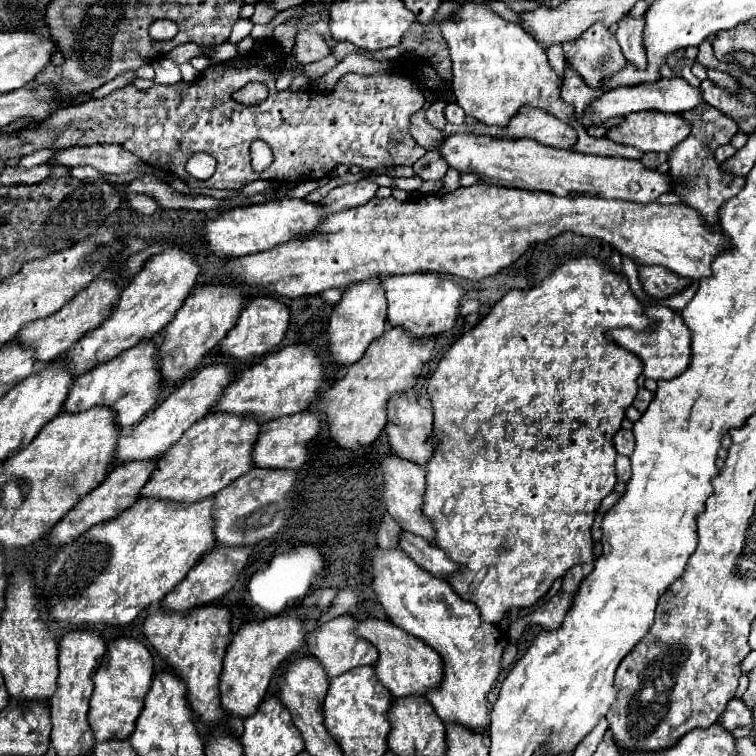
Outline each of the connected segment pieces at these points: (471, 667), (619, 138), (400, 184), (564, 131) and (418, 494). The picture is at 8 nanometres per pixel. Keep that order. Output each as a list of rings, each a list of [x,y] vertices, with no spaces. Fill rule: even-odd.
[[[377,549],[373,555],[373,573],[373,589],[389,619],[425,641],[443,659],[445,681],[437,691],[425,695],[435,713],[445,723],[457,723],[483,733],[489,723],[487,693],[501,673],[501,659],[507,649],[507,639],[501,629],[481,621],[475,603],[461,599],[445,579],[433,577],[429,571],[417,567],[417,563],[399,549]]]
[[[639,111],[629,113],[619,125],[607,129],[611,141],[635,147],[643,153],[665,151],[669,153],[677,143],[689,135],[689,123],[681,115]]]
[[[399,177],[399,179],[395,179],[395,187],[397,189],[405,189],[405,191],[415,191],[415,189],[419,189],[421,187],[421,177]]]
[[[525,107],[525,111],[517,111],[517,115],[509,121],[509,127],[501,131],[501,127],[485,127],[485,123],[475,125],[451,125],[447,123],[443,129],[443,135],[453,133],[483,133],[489,137],[509,137],[509,139],[521,139],[529,137],[541,145],[569,149],[577,141],[575,129],[571,129],[567,123],[561,123],[555,115],[547,115],[547,111],[541,111],[537,107]]]
[[[389,455],[383,459],[383,473],[385,473],[385,505],[389,515],[401,525],[403,531],[409,531],[413,535],[423,537],[429,543],[435,543],[433,539],[433,523],[429,517],[423,515],[423,495],[427,489],[427,471],[411,461],[405,461],[401,457]]]

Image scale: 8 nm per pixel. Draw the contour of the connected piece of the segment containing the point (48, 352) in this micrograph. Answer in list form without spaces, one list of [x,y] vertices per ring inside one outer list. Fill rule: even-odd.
[[[97,277],[85,291],[81,291],[73,301],[69,301],[57,313],[25,325],[25,329],[19,331],[17,339],[35,349],[35,359],[37,361],[49,363],[49,361],[61,357],[67,349],[71,349],[85,333],[97,329],[105,319],[109,319],[115,305],[119,303],[119,297],[121,297],[121,291],[119,291],[115,281]]]

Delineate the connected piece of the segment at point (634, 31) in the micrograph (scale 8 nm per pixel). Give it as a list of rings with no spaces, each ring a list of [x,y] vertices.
[[[623,15],[619,21],[619,29],[615,33],[621,51],[627,61],[635,63],[637,67],[645,67],[645,49],[643,49],[643,19],[629,15]]]

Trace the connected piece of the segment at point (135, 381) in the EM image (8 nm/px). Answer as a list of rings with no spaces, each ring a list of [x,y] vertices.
[[[143,339],[135,347],[123,351],[113,361],[101,363],[97,369],[91,369],[89,373],[79,375],[73,381],[73,387],[65,401],[65,411],[85,411],[95,405],[107,405],[117,411],[119,425],[135,425],[145,417],[157,403],[157,397],[161,395],[163,377],[159,373],[159,359],[157,359],[157,345],[153,339]]]

